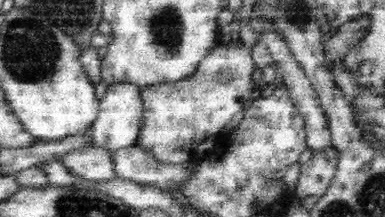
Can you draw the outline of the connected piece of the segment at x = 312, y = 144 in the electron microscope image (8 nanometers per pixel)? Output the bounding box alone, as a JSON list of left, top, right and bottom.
[259,30,333,156]

